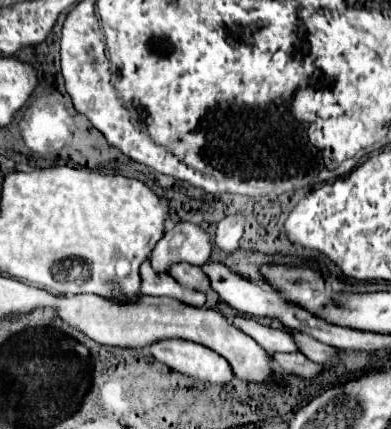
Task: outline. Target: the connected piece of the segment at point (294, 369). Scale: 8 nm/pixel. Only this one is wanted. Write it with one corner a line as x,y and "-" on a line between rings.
275,352
275,354
271,354
271,360
275,364
279,364
285,372
291,372
291,374
303,376
303,378
313,378
315,374
321,372
321,364
307,360
301,352
289,352
289,354

